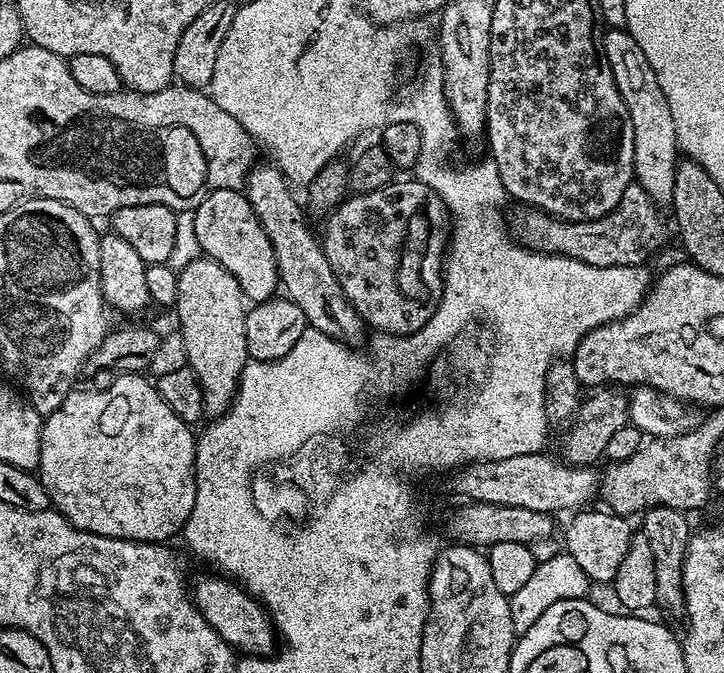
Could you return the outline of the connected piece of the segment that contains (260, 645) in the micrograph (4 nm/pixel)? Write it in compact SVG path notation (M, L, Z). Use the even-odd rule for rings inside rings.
M215 575L198 579L196 586L194 584L190 590L193 603L202 614L202 618L206 618L212 629L237 653L272 656L278 644L278 633L272 627L272 617L268 615L267 608L249 596L235 579Z

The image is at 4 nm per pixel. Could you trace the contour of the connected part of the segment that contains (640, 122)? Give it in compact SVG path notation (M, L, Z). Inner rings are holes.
M608 28L602 36L602 47L610 70L614 74L614 82L622 94L622 102L626 102L626 110L630 110L630 126L634 126L634 170L635 183L650 194L657 206L671 205L674 194L674 174L678 163L678 145L674 134L674 118L670 118L670 106L666 103L666 94L662 94L662 86L658 86L658 78L654 74L654 66L646 62L646 54L642 54L642 46L634 42L627 28Z

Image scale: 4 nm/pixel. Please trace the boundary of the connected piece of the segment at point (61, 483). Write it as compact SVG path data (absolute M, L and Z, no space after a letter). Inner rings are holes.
M126 372L115 377L109 388L100 388L97 392L79 392L73 390L68 397L49 416L43 417L41 426L41 458L38 467L40 481L48 491L50 504L61 516L65 516L73 526L87 532L93 532L106 538L133 540L143 544L162 544L171 541L171 536L179 537L184 530L184 523L190 518L190 510L194 510L194 494L196 493L196 442L193 429L158 394L155 383L147 375Z

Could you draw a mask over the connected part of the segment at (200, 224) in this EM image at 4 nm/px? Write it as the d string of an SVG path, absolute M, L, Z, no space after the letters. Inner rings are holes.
M240 190L211 192L194 211L198 246L203 255L226 266L226 270L230 270L230 274L238 278L238 286L244 290L245 297L275 297L278 292L278 277L274 250L268 247L268 236L261 229L258 218L252 215L252 207L245 193Z

